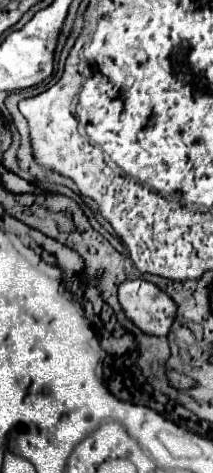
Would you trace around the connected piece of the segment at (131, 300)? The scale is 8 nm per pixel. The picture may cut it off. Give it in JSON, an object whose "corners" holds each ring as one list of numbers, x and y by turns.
{"corners":[[126,280,118,286,118,302,126,318,144,334,168,334,176,314,176,304,172,304,172,298,164,296,154,284,146,280]]}

